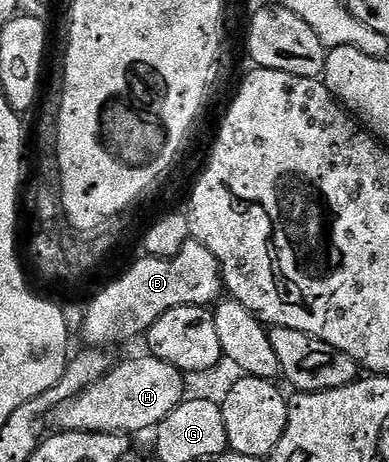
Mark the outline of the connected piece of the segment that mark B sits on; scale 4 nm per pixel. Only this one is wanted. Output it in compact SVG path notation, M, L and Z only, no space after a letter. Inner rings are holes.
M190 241L187 245L183 245L183 249L179 249L179 253L170 259L150 259L148 257L141 257L138 263L133 263L117 280L114 281L110 287L105 287L97 296L94 297L90 303L85 307L85 330L83 332L83 339L86 339L86 344L92 345L97 349L109 349L112 343L125 343L128 339L133 339L136 335L144 336L148 332L151 325L155 325L155 321L159 321L159 317L163 313L167 313L167 309L179 309L183 305L191 305L192 307L209 307L216 304L223 295L223 284L221 282L221 270L215 261L215 257L203 246L203 244L196 241Z

